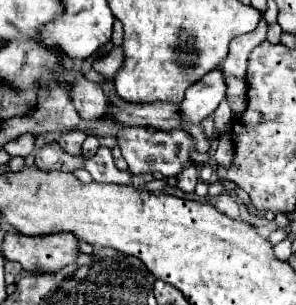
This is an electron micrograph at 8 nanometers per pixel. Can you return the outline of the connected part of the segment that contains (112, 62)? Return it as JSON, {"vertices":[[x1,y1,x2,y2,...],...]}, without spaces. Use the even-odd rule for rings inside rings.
{"vertices":[[113,48,107,56,97,58,95,64,93,64,93,68,97,72,101,72,109,82,113,82,113,76,121,68,121,64,123,64,123,50,121,48]]}

